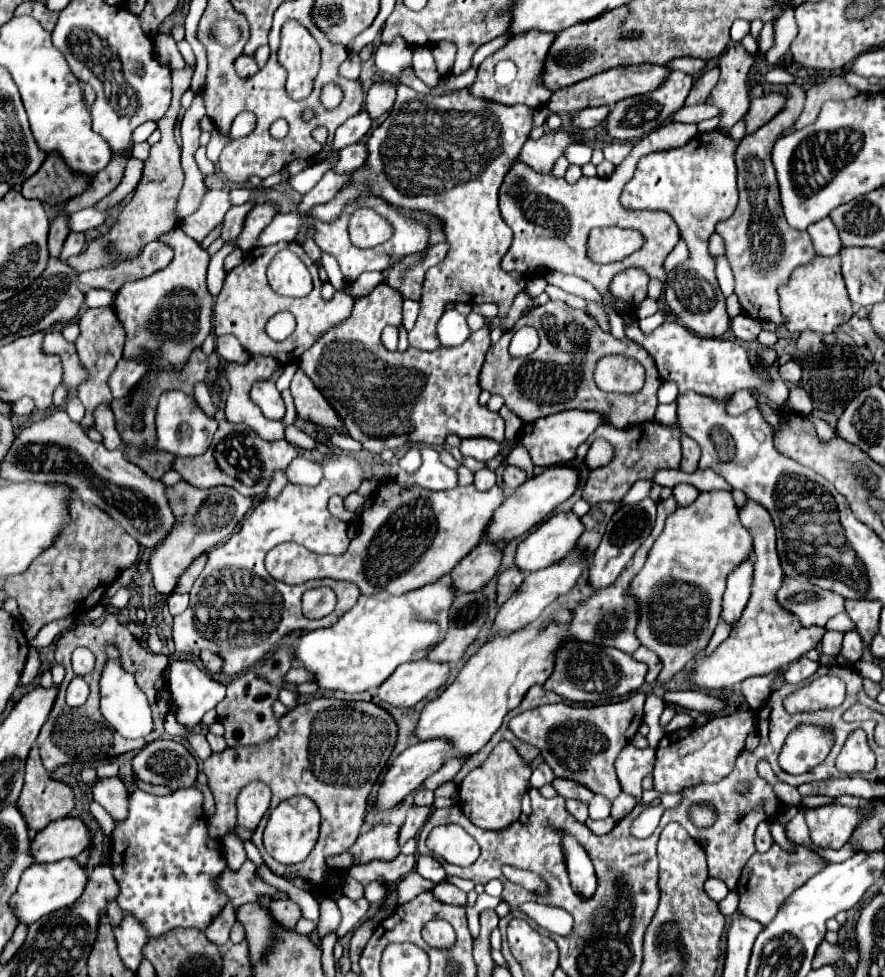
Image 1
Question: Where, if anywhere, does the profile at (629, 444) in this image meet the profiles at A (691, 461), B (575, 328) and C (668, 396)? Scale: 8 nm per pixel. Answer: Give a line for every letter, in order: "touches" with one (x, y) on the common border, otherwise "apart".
A: touches (681, 450)
B: touches (629, 425)
C: apart

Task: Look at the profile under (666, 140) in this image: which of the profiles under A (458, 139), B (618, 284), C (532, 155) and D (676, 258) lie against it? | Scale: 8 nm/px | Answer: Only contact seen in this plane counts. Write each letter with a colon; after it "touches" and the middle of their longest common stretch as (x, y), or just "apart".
A: touches (507, 226)
B: touches (620, 272)
C: touches (533, 168)
D: touches (669, 252)

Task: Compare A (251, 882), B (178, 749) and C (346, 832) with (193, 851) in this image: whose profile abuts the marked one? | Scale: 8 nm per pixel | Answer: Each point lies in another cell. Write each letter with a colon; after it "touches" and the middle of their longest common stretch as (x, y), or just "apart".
A: touches (219, 887)
B: touches (184, 787)
C: touches (208, 830)

